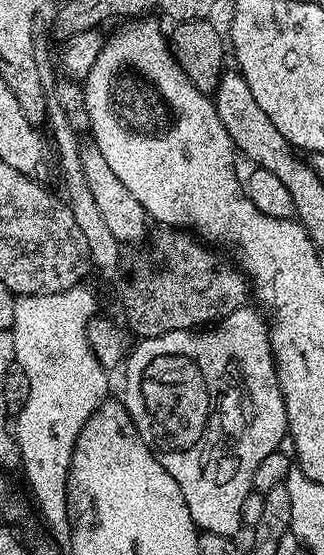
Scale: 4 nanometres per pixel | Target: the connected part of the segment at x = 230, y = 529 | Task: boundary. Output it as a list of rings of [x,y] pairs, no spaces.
[[[247,304],[236,312],[229,314],[211,325],[209,328],[177,330],[161,334],[155,338],[143,338],[131,349],[125,363],[126,370],[126,411],[132,416],[132,424],[136,424],[136,432],[148,444],[150,451],[160,464],[164,464],[164,472],[180,484],[180,492],[184,492],[184,504],[188,504],[188,512],[192,512],[192,520],[199,531],[216,532],[216,536],[234,538],[242,530],[242,509],[246,506],[246,497],[254,490],[254,473],[260,460],[268,456],[268,452],[279,449],[287,437],[286,405],[282,389],[278,387],[278,369],[274,363],[274,353],[270,347],[270,327],[267,319],[253,305]]]

